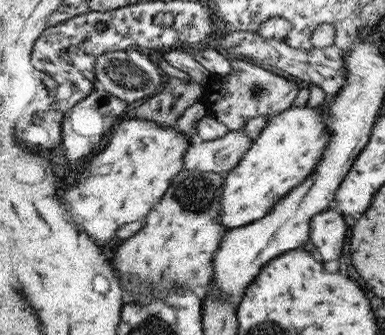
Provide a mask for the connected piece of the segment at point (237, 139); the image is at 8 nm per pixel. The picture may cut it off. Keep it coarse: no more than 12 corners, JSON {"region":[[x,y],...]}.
{"region":[[245,129],[198,139],[185,169],[228,173],[251,150]]}

